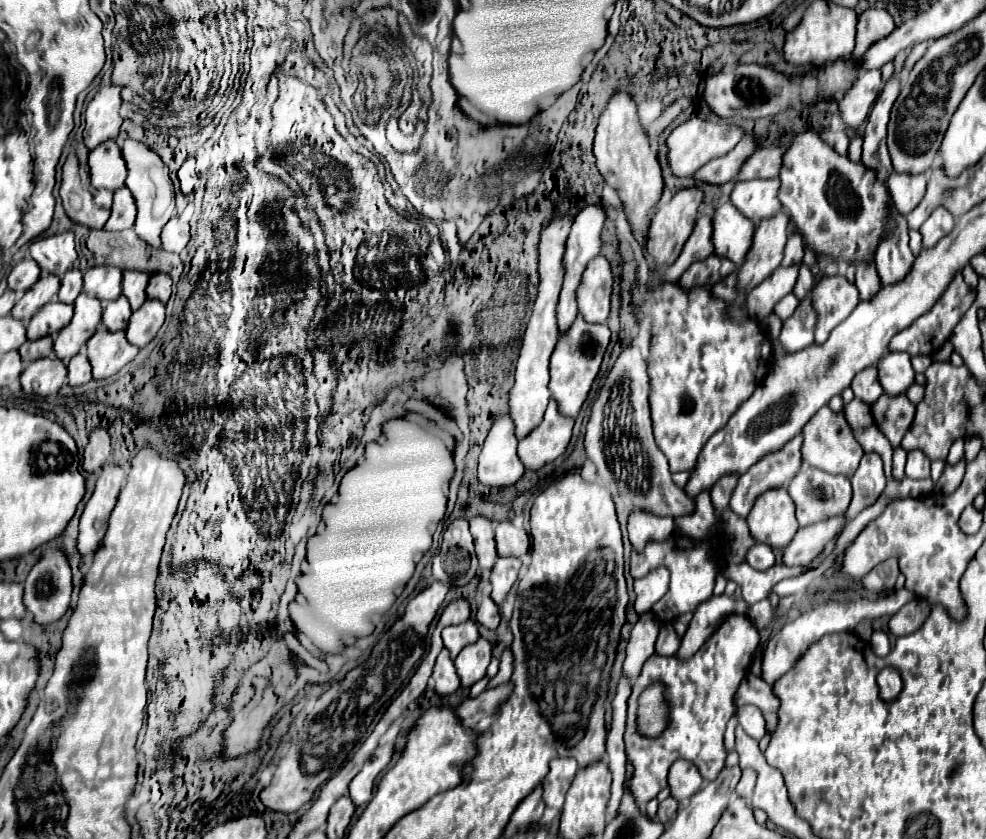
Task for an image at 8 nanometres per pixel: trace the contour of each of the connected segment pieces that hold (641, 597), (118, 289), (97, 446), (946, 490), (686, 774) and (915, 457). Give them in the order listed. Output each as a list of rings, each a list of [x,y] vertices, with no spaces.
[[[664,566],[650,572],[650,576],[634,580],[634,592],[636,592],[634,608],[636,608],[636,612],[638,614],[648,612],[652,608],[652,604],[658,602],[668,592],[668,582],[670,582],[670,574]]]
[[[96,266],[84,274],[84,292],[100,302],[116,300],[122,294],[122,270],[114,266]]]
[[[102,426],[92,428],[90,440],[84,450],[84,468],[88,472],[98,472],[106,464],[108,456],[110,456],[110,436],[106,428]]]
[[[960,460],[956,466],[946,466],[940,480],[936,482],[936,490],[942,494],[952,494],[964,478],[964,470],[966,470],[966,462]]]
[[[676,760],[672,764],[670,774],[668,774],[668,786],[676,800],[680,800],[680,802],[688,800],[692,794],[696,794],[700,790],[702,784],[704,784],[704,780],[692,762]]]
[[[912,450],[908,452],[908,462],[906,462],[906,476],[914,480],[930,478],[930,458],[922,450]]]

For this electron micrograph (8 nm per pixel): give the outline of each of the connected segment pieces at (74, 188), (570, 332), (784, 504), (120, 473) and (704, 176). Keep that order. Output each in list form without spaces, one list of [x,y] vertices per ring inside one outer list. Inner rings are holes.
[[[70,152],[64,162],[60,196],[64,202],[64,210],[72,222],[84,224],[86,228],[96,228],[96,230],[100,230],[106,224],[110,210],[96,206],[92,202],[92,194],[84,190],[84,186],[80,184],[76,152]]]
[[[582,314],[576,316],[574,324],[560,336],[556,350],[550,358],[550,392],[552,398],[558,402],[558,408],[564,416],[578,416],[580,406],[584,404],[588,390],[600,370],[602,356],[606,352],[606,346],[610,342],[610,328],[602,324],[588,324]]]
[[[782,486],[760,494],[752,512],[746,516],[746,522],[756,542],[772,548],[786,548],[798,530],[794,502],[788,496],[788,490]]]
[[[108,462],[100,478],[96,482],[96,490],[88,500],[84,514],[80,518],[80,534],[78,534],[78,550],[80,554],[90,560],[100,546],[100,540],[108,528],[108,516],[116,504],[116,496],[124,486],[126,470]]]
[[[744,136],[728,154],[714,158],[712,162],[704,164],[700,170],[694,172],[694,180],[704,182],[704,184],[726,184],[736,178],[736,172],[740,170],[740,164],[748,158],[748,152],[754,152],[756,144],[752,136]]]

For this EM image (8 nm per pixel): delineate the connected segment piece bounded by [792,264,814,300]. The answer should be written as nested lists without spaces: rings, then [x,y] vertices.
[[[800,266],[800,276],[798,276],[798,282],[796,282],[794,286],[795,296],[798,296],[800,300],[812,290],[812,284],[814,284],[814,278],[812,278],[812,272],[810,272],[810,268],[808,266]]]

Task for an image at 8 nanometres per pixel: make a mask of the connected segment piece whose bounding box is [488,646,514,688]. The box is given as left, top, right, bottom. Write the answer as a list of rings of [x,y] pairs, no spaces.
[[[507,646],[502,653],[500,658],[499,670],[496,676],[490,679],[490,684],[488,684],[488,688],[492,688],[492,686],[496,686],[496,684],[502,684],[504,680],[510,680],[510,677],[513,673],[514,668],[514,656],[512,656],[512,652],[508,649],[510,646]]]

